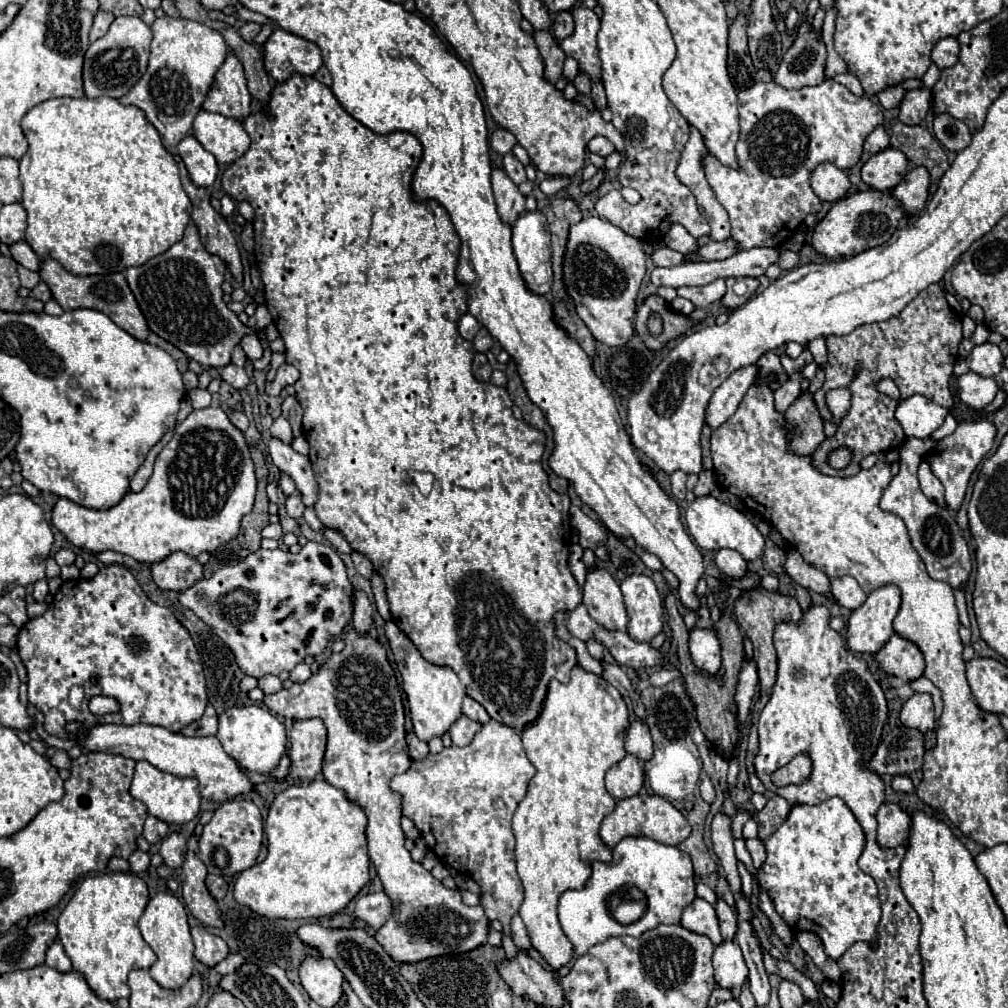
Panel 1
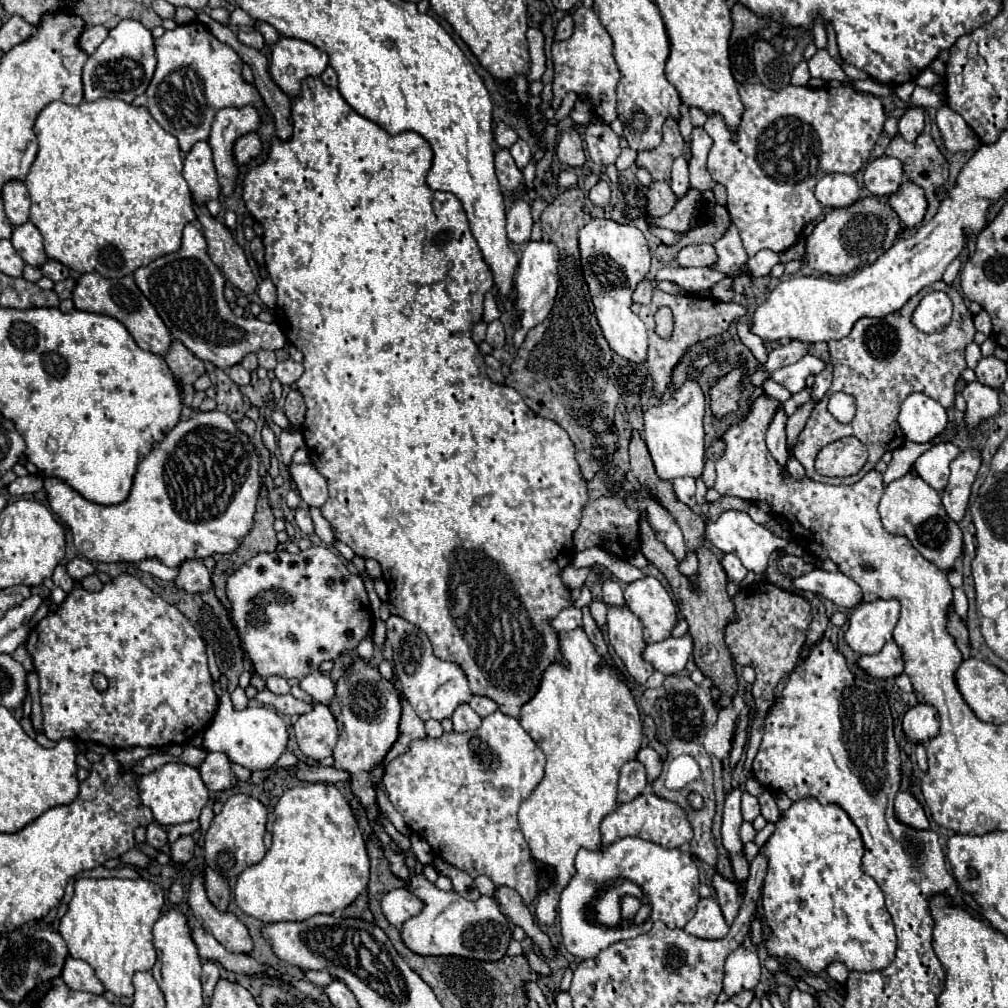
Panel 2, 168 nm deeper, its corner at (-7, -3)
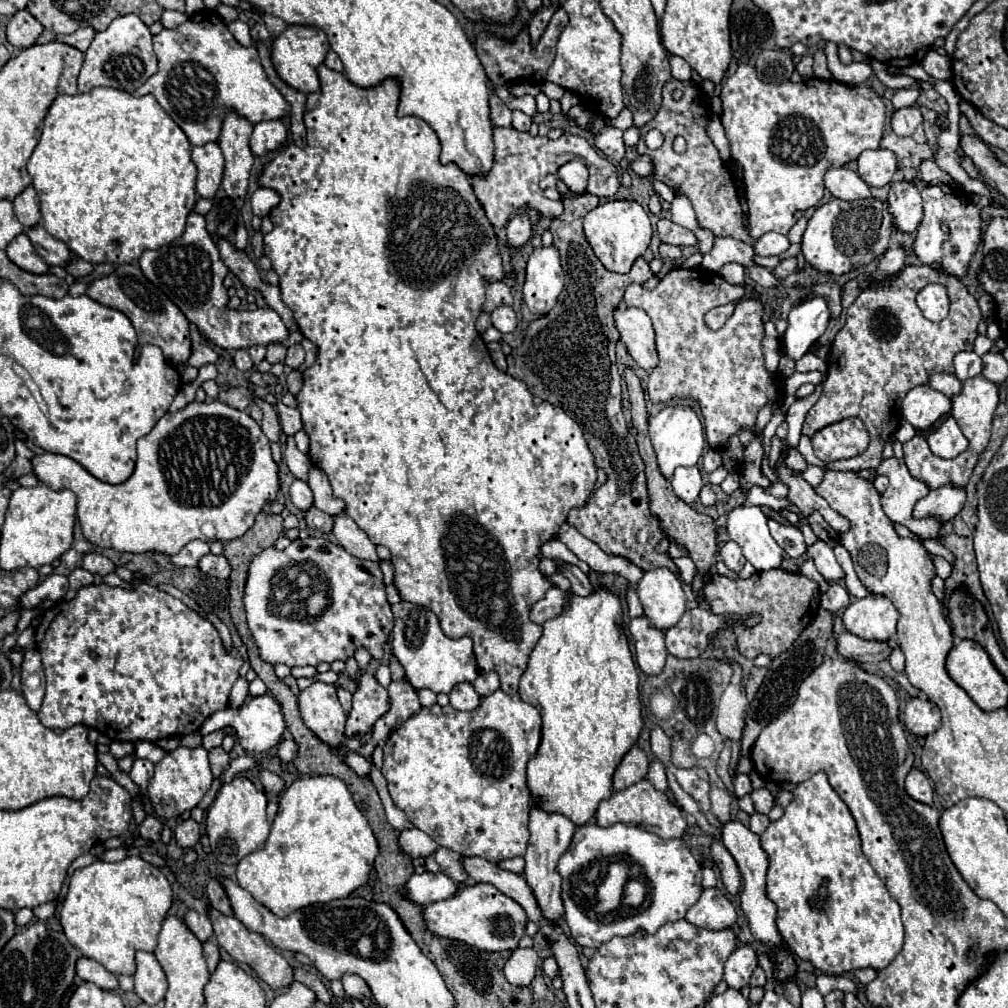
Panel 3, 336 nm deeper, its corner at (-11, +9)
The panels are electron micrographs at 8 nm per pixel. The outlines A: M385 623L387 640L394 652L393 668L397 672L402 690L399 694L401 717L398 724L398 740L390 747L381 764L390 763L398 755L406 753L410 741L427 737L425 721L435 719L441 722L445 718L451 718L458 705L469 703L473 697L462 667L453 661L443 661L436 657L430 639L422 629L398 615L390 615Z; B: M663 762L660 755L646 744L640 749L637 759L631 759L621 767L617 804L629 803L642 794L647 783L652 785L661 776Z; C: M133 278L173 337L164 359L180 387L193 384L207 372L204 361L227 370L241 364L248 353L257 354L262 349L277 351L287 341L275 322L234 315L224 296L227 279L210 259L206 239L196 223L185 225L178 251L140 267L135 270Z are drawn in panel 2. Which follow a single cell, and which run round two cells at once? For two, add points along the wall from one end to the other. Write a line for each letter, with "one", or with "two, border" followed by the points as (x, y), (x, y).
A: two, border (400, 692), (411, 707), (424, 721)
B: two, border (636, 759), (644, 767), (647, 782)
C: two, border (173, 340), (179, 340), (203, 361)

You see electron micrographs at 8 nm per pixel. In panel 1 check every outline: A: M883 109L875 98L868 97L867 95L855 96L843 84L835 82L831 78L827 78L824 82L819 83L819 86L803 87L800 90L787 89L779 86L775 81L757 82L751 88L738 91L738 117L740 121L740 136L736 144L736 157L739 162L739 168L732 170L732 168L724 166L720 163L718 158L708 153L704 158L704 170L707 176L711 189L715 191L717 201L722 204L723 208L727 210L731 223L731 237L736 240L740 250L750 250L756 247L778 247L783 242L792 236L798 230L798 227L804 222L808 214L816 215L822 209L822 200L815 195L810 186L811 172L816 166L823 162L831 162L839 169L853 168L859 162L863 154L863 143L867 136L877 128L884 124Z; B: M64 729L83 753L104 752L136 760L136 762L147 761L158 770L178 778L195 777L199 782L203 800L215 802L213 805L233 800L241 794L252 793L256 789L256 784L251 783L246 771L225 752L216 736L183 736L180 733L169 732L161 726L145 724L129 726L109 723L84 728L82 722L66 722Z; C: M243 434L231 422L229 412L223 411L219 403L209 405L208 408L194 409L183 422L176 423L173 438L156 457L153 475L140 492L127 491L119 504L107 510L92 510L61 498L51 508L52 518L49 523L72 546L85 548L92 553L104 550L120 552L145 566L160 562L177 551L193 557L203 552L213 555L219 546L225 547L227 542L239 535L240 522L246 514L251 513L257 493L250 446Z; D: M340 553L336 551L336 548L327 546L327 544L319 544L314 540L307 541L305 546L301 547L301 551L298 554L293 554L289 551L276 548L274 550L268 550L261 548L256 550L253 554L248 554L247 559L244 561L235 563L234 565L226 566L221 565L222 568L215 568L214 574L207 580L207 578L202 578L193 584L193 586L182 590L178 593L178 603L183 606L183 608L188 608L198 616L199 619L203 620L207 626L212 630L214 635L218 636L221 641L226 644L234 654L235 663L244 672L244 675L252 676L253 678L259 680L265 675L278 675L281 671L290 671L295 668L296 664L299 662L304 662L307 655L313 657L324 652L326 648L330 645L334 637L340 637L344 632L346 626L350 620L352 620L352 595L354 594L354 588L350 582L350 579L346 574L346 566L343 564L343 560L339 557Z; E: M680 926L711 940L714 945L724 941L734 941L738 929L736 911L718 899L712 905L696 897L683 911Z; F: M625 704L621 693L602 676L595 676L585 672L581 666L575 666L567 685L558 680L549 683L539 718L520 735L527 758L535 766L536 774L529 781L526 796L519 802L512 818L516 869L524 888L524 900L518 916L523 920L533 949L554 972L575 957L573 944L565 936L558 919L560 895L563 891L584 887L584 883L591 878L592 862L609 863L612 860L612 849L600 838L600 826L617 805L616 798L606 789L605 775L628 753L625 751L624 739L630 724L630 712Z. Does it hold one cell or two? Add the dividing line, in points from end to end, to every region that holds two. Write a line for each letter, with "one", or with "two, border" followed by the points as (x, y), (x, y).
A: one
B: one
C: one
D: one
E: two, border (714, 905), (719, 933), (723, 941)
F: one

